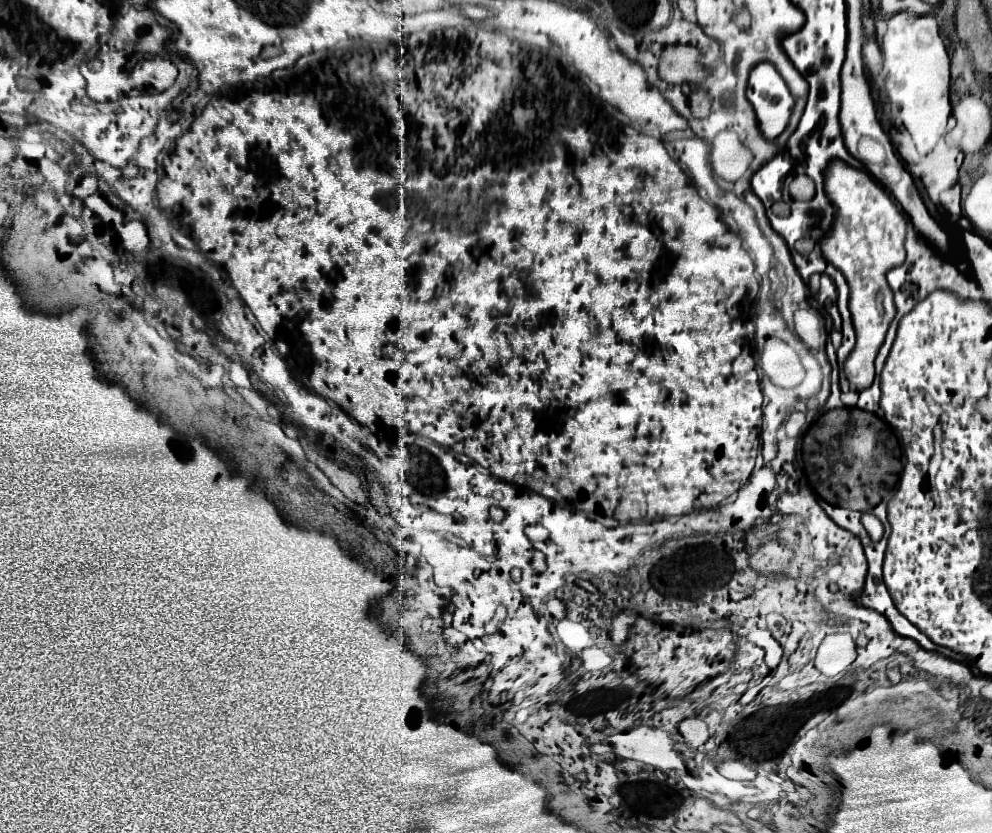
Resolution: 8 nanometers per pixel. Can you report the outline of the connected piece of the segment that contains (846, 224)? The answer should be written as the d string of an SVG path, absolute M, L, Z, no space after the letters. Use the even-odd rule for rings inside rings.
M840 159L828 163L824 173L824 191L836 213L830 231L820 241L820 249L826 261L842 271L850 287L848 309L856 329L856 347L844 363L844 373L850 381L850 389L860 393L874 381L874 359L884 343L888 325L896 315L892 291L886 283L886 271L902 265L906 259L904 241L908 221L890 195L868 173L850 167Z

